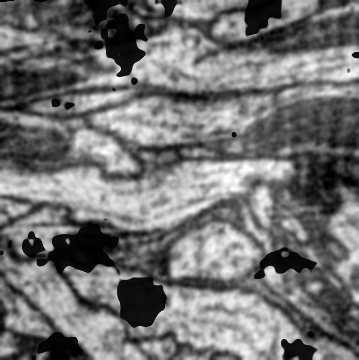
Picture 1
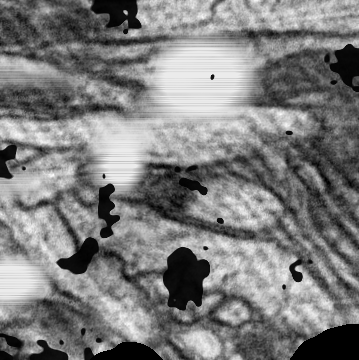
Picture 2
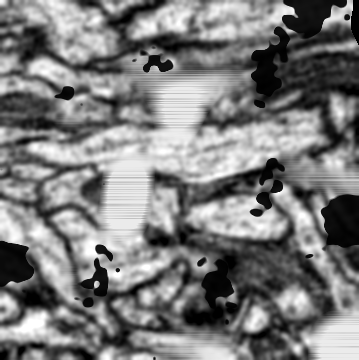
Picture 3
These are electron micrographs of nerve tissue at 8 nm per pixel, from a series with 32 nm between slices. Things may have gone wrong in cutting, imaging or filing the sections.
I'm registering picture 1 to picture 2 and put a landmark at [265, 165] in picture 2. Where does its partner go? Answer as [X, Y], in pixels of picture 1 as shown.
[253, 213]

